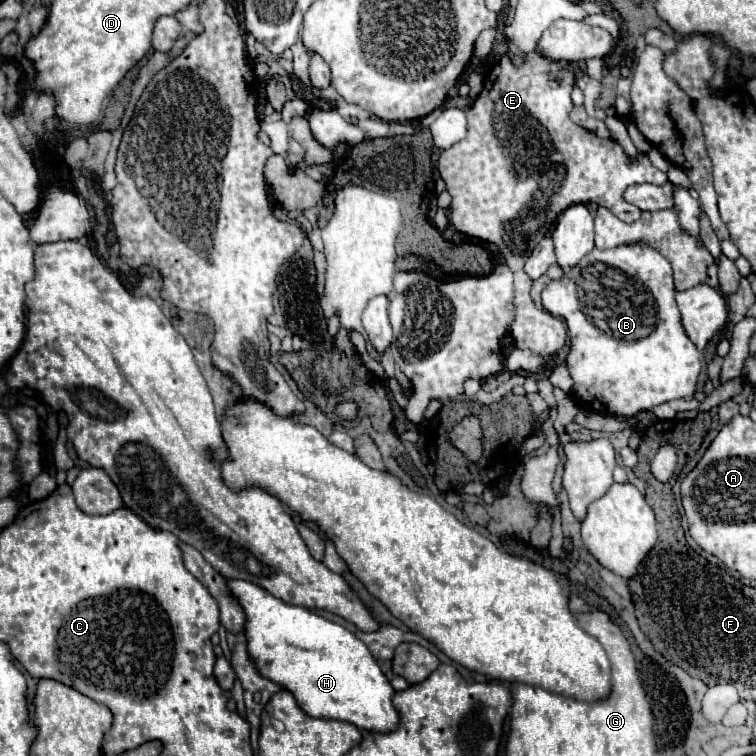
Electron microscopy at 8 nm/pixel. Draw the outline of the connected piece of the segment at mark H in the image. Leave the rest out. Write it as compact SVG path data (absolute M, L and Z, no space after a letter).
M242 579L228 583L248 611L248 651L260 663L260 673L292 691L308 715L348 721L358 729L376 733L398 729L400 715L392 703L394 689L368 647L352 631L314 615L306 607L288 605L254 583Z

